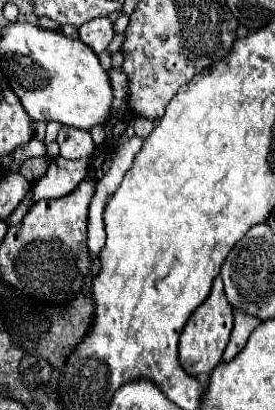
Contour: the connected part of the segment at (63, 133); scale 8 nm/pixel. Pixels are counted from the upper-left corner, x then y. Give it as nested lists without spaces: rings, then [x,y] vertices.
[[[63,126],[59,130],[57,142],[59,142],[59,148],[61,148],[61,156],[67,158],[67,160],[89,158],[95,150],[91,134],[87,130],[79,130],[79,128]]]

